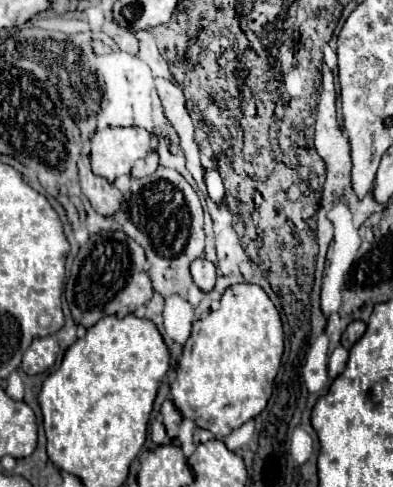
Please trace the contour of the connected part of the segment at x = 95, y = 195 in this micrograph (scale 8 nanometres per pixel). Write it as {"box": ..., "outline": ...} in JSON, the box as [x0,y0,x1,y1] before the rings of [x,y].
{"box":[79,157,123,217],"outline":[[[89,157],[79,161],[79,177],[81,177],[81,191],[93,205],[93,209],[103,217],[113,217],[119,213],[123,195],[103,177],[93,175],[89,167]]]}

